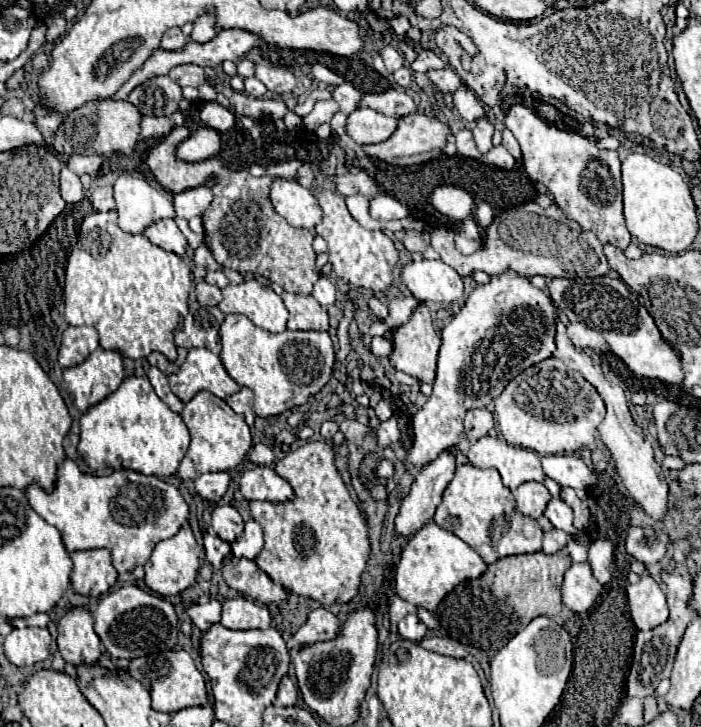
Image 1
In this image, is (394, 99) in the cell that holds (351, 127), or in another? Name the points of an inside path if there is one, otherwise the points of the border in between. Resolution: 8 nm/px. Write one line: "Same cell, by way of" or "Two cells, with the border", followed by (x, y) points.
Two cells, with the border (359, 108), (375, 109), (376, 111), (383, 113), (384, 115), (389, 115), (390, 117), (395, 117), (399, 120)

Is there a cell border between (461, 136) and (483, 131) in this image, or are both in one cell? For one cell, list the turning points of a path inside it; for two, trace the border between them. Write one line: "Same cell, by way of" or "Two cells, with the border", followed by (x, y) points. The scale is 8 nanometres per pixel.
Two cells, with the border (471, 127), (475, 144), (478, 146), (479, 152), (484, 157)

